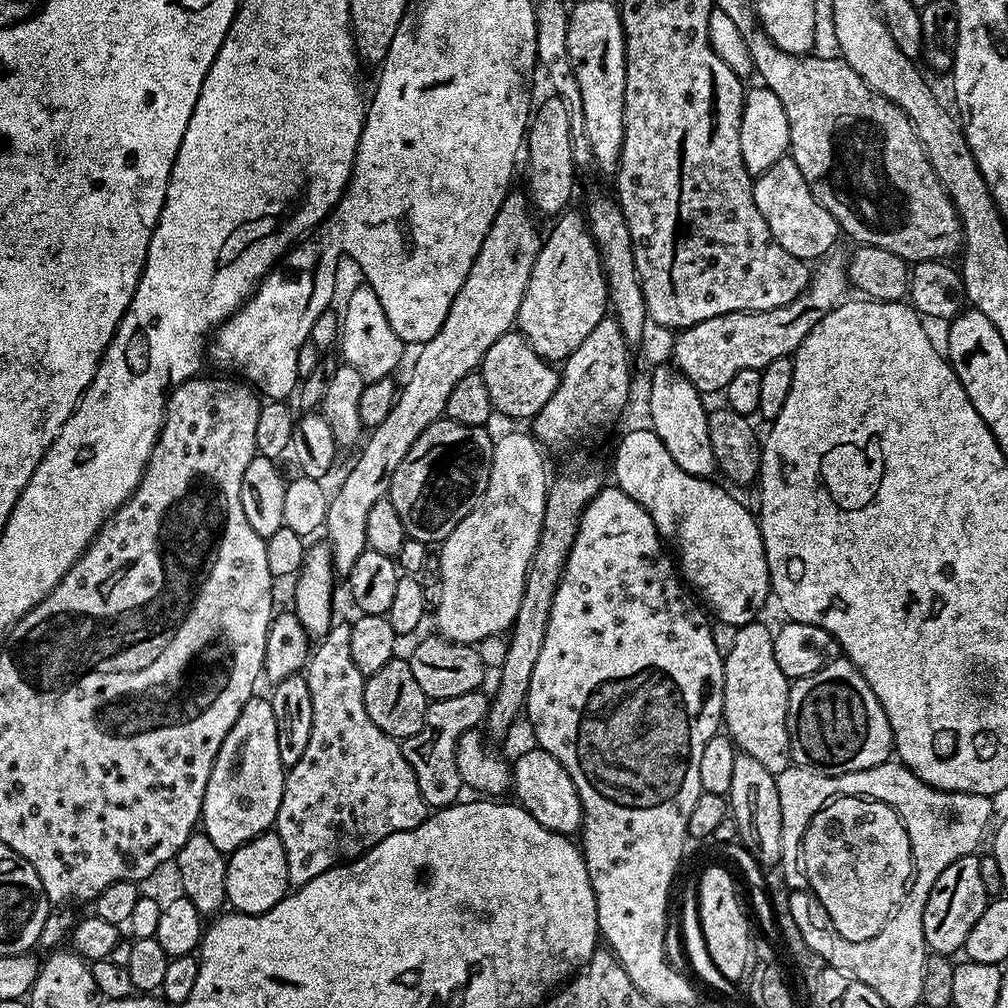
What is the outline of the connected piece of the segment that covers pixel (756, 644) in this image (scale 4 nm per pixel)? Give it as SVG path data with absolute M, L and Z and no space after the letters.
M751 622L738 627L735 645L728 656L724 657L724 714L722 717L723 727L726 729L727 735L731 736L732 743L743 755L754 758L757 762L762 762L762 766L766 766L766 770L772 773L781 772L787 768L793 767L792 751L790 750L790 734L788 733L788 689L790 681L786 674L782 674L782 669L778 667L778 662L774 658L774 642L772 641L772 633L759 622Z

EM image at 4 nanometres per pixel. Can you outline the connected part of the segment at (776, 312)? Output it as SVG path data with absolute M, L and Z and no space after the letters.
M821 259L811 269L806 290L802 294L798 294L798 298L794 298L794 302L790 302L786 306L778 306L774 310L765 312L731 312L718 318L706 318L706 322L698 322L694 326L683 329L675 337L670 359L676 372L689 380L701 394L723 393L728 387L730 378L734 378L734 374L738 374L738 370L762 369L770 362L774 362L774 358L792 356L796 347L806 338L806 334L810 334L810 330L814 330L814 326L818 326L820 319L832 307L845 299L844 291L849 291L850 285L845 261L832 259Z

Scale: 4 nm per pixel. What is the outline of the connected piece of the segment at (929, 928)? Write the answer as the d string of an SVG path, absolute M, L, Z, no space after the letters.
M975 855L959 856L934 882L930 894L926 898L926 906L922 914L924 927L924 943L933 953L959 953L966 942L966 934L970 934L974 922L982 918L982 910L988 905L990 895L982 884L979 862Z

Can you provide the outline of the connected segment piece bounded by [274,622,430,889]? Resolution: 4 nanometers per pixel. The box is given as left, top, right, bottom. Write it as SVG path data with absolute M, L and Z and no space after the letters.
M333 623L332 628L311 649L306 665L306 679L310 686L310 706L314 706L314 722L310 742L302 758L284 777L284 793L278 806L274 831L286 850L288 882L293 889L318 878L326 870L351 862L369 852L382 838L402 830L414 830L430 815L427 802L418 790L418 778L406 762L403 747L387 736L366 714L364 682L366 677L350 658L351 623Z

